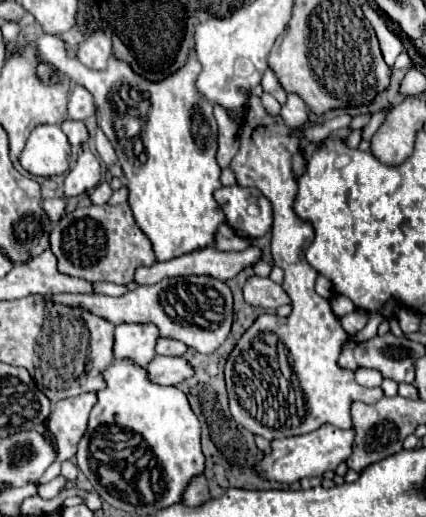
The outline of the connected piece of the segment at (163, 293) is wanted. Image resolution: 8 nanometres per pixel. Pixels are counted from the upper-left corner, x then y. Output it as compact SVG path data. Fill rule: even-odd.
M211 276L167 278L155 286L137 286L133 292L117 298L101 294L53 294L47 296L47 302L63 304L69 308L83 308L99 318L109 320L115 326L123 322L153 322L159 326L161 336L181 340L201 354L211 354L225 342L233 320L231 290L225 282L219 282ZM165 306L171 312L167 312Z

